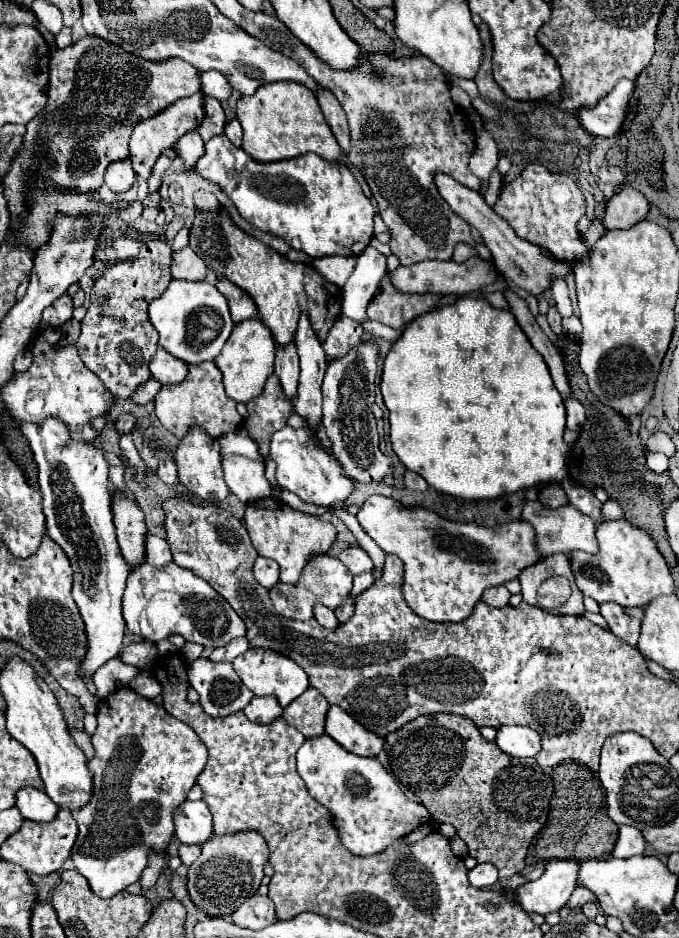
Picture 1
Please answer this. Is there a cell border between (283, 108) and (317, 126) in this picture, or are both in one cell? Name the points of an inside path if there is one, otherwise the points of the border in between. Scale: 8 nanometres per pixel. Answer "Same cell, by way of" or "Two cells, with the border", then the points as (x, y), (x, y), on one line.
Same cell, by way of (298, 125)

